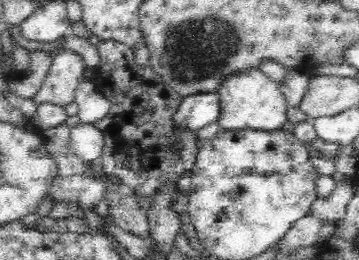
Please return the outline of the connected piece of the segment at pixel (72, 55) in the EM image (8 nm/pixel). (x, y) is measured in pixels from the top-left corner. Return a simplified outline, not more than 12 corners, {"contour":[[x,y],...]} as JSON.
{"contour":[[56,52],[32,98],[64,108],[74,103],[85,67],[80,54]]}

